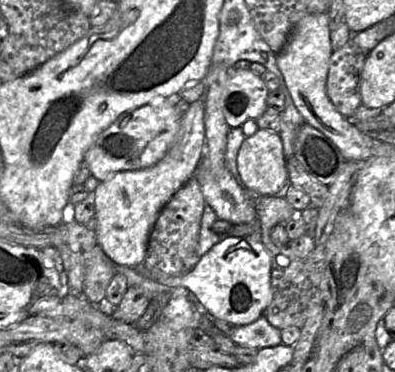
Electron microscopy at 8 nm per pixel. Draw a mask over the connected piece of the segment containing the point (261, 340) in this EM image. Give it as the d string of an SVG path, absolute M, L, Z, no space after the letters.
M264 316L250 324L235 327L229 338L236 345L258 350L282 344L281 330L273 327Z

